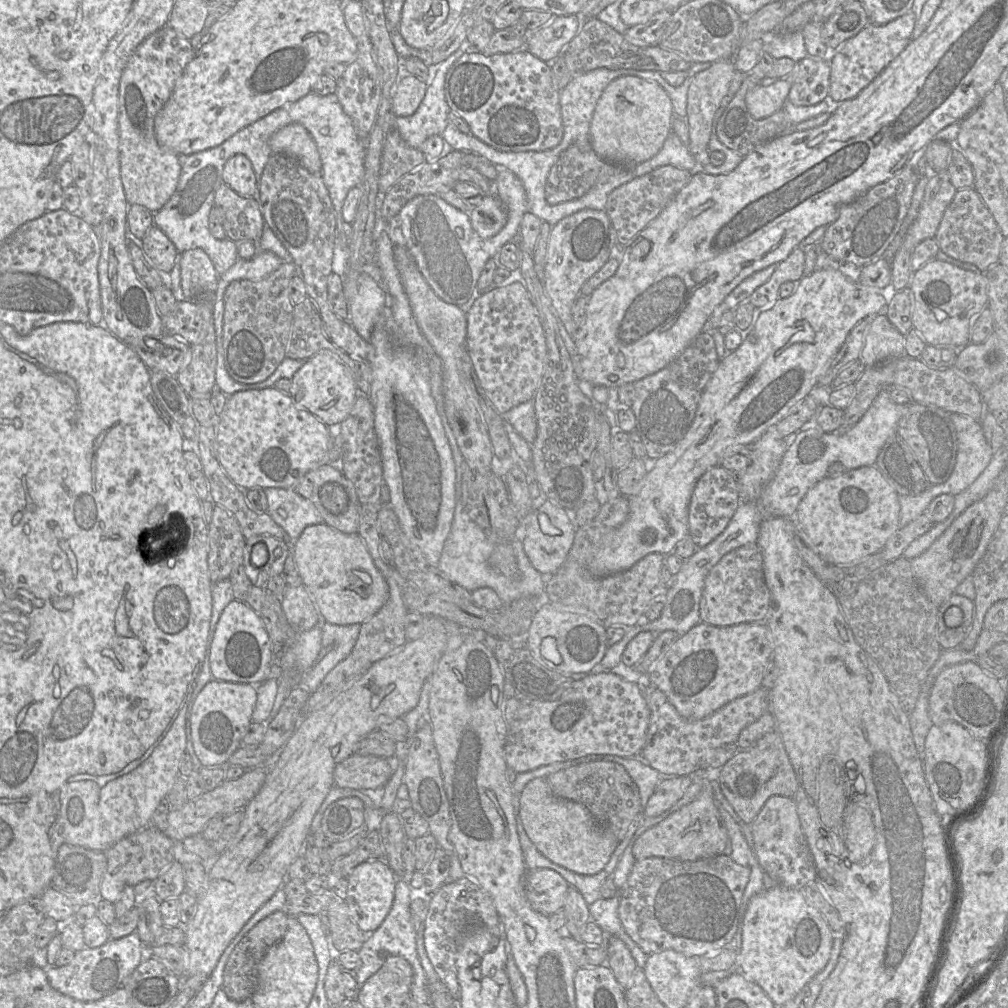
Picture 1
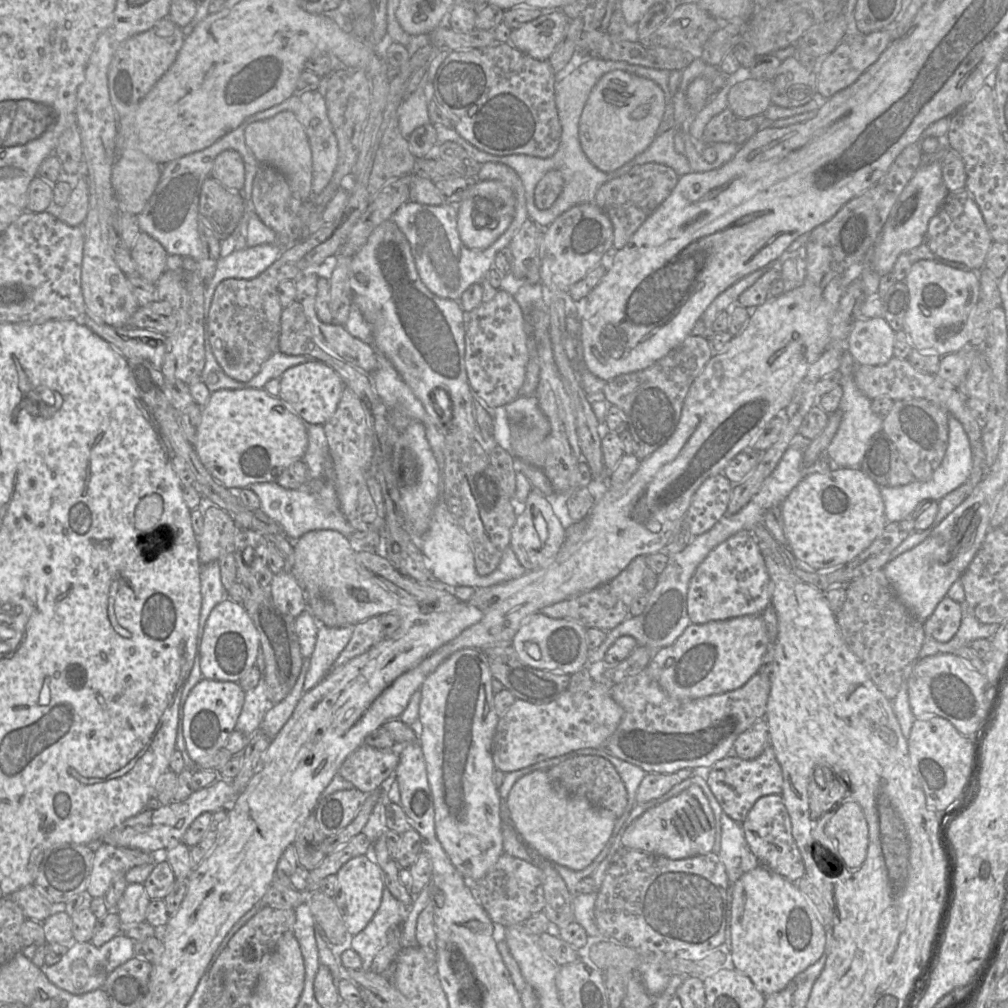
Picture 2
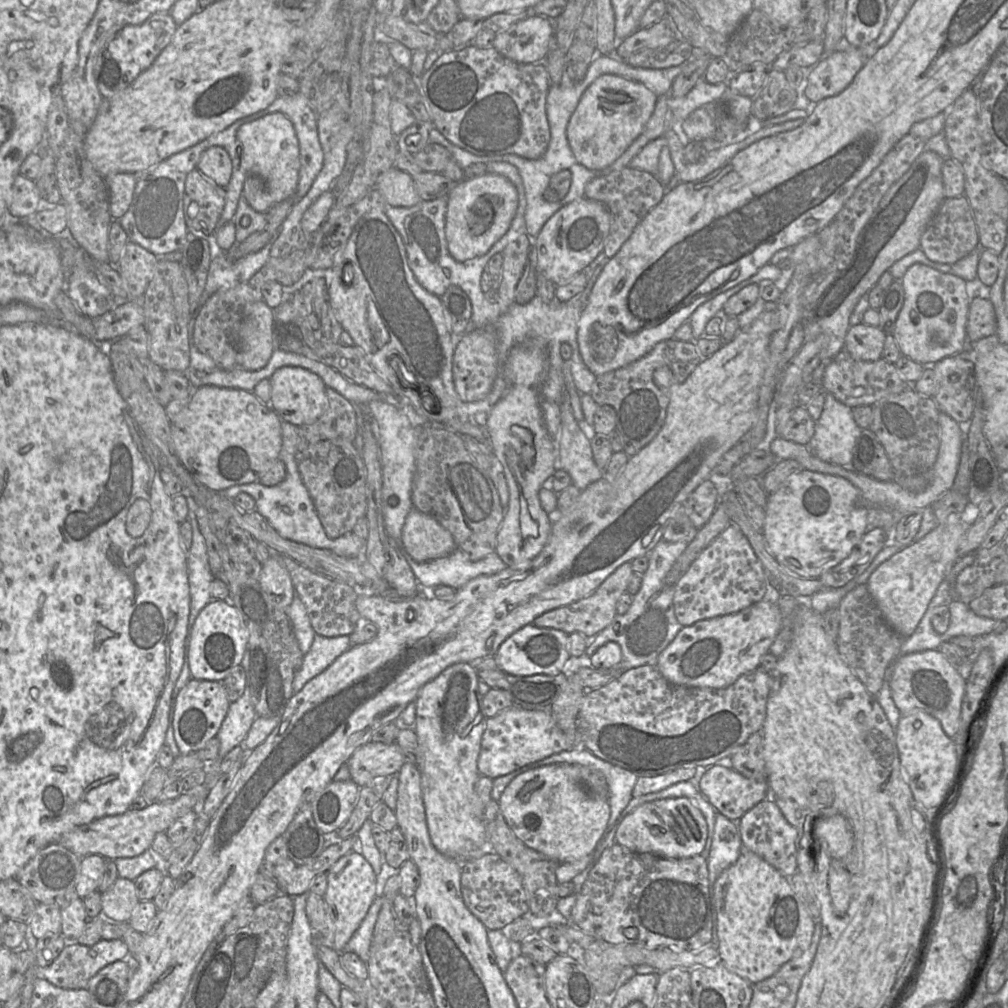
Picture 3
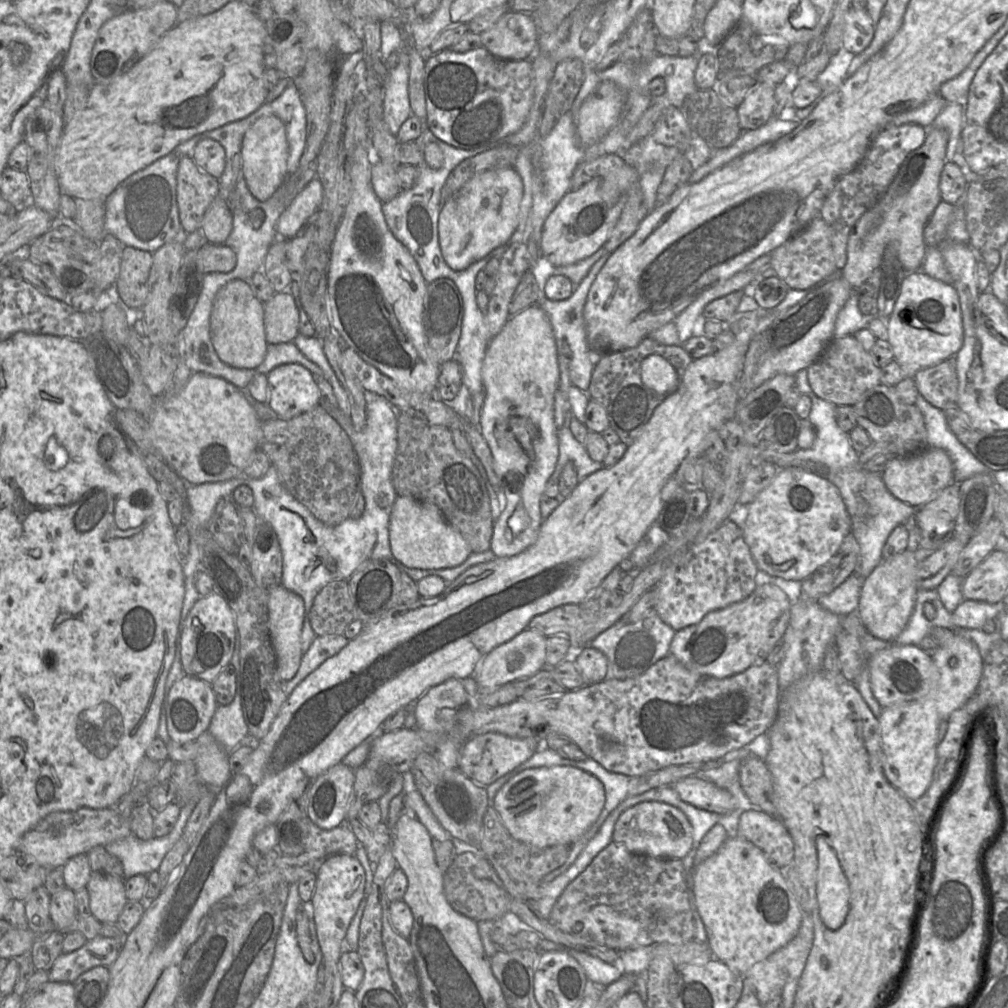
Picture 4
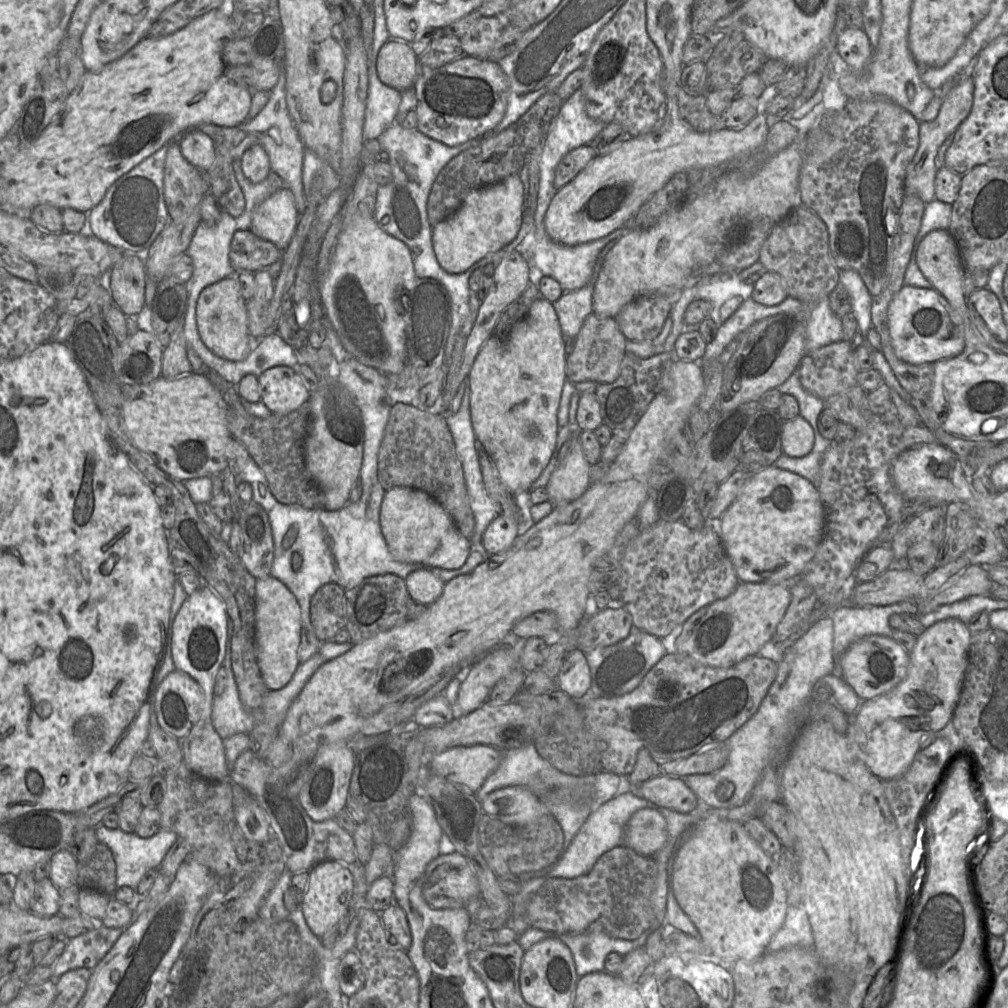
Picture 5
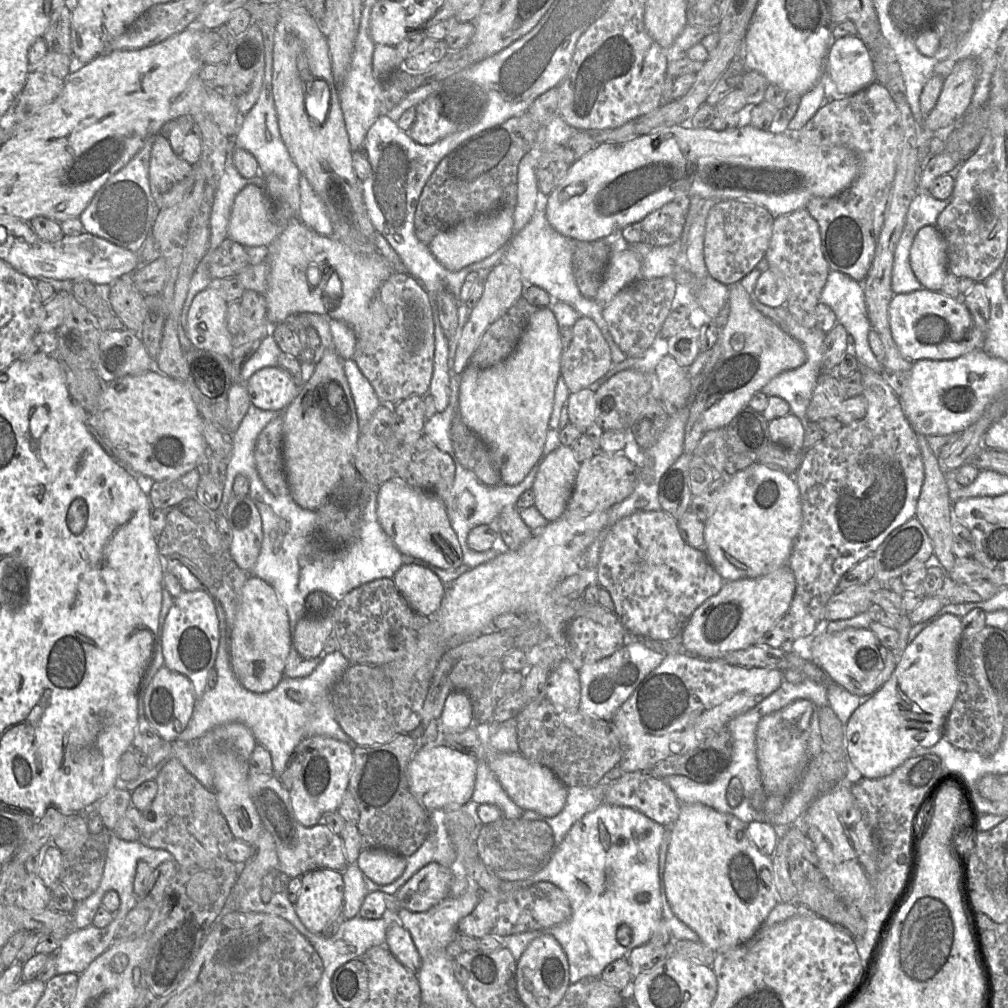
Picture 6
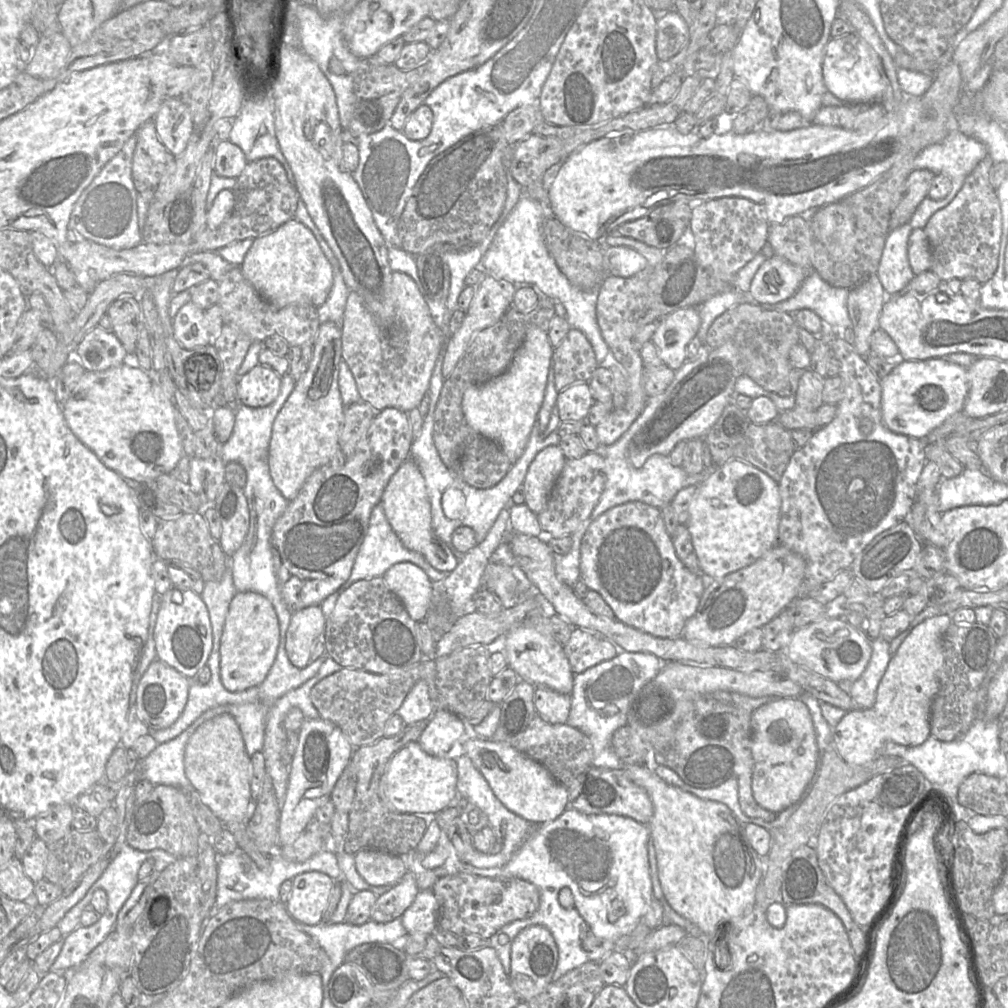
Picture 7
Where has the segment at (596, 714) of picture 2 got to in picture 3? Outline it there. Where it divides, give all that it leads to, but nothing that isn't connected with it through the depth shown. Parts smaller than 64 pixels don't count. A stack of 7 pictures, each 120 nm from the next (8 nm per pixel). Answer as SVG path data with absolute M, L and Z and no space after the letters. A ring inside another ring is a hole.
M511 705L497 715L487 718L477 762L478 772L481 776L494 779L576 746L578 718L576 735L568 737L556 724L550 709L529 710Z

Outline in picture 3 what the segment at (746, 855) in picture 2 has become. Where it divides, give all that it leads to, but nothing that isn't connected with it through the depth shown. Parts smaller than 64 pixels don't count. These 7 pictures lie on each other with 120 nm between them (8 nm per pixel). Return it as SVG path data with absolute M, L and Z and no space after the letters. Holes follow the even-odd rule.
M717 812L707 867L710 884L734 864L743 851L738 824Z

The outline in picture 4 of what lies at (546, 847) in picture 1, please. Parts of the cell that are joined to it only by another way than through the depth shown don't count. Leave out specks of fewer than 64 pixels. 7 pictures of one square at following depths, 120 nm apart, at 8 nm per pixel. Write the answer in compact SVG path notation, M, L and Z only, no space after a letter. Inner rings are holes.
M573 766L523 770L496 793L492 806L516 840L535 847L571 846L597 820L605 805L602 783L592 774Z

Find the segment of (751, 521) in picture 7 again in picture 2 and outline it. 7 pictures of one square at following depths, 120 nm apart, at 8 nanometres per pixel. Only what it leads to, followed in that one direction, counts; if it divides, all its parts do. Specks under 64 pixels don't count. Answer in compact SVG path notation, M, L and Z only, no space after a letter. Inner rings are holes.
M861 469L812 473L780 505L784 533L793 556L814 569L828 569L854 559L888 523L879 485Z

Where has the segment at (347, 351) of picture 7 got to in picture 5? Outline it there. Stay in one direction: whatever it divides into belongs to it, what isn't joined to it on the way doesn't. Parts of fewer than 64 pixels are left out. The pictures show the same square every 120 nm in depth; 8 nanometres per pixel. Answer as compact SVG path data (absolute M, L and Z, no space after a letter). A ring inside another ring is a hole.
M418 278L411 291L403 291L409 298L409 318L406 325L406 360L402 371L387 374L390 389L421 389L429 382L446 376L445 349L452 325L452 301L446 287L433 278Z

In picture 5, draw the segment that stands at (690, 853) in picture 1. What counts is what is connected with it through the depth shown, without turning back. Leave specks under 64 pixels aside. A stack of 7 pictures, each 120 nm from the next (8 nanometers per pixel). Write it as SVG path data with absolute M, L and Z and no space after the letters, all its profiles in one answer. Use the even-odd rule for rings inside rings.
M642 808L626 823L622 846L632 849L641 856L653 858L667 840L667 822L660 811Z

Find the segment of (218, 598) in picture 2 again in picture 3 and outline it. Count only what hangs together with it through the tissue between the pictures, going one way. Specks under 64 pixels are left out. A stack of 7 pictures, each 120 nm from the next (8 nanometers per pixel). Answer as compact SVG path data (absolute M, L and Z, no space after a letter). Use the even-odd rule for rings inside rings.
M191 494L188 498L187 520L192 526L192 545L187 555L187 576L190 591L188 629L192 629L200 611L212 600L210 584L214 579L211 572L205 537L196 518L196 505L200 503Z

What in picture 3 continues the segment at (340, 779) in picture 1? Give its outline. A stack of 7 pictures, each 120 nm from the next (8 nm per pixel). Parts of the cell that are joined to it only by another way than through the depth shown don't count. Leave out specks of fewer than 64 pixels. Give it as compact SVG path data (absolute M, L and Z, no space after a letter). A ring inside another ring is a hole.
M369 741L360 746L347 761L351 780L360 788L376 778L395 776L406 762L396 743Z

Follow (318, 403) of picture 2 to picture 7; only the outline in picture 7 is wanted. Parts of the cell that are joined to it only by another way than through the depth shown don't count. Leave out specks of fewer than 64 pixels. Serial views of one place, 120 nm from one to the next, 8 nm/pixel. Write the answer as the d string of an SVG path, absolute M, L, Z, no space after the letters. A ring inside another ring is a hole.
M258 364L240 377L237 384L239 403L250 407L264 407L278 397L281 376L272 368Z

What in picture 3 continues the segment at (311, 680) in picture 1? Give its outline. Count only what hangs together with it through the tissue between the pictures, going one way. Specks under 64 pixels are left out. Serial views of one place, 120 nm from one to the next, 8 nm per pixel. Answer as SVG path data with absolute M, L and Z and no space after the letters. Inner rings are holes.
M316 634L310 650L304 655L300 668L295 672L293 692L299 692L307 682L326 670L350 646L350 635L324 637Z

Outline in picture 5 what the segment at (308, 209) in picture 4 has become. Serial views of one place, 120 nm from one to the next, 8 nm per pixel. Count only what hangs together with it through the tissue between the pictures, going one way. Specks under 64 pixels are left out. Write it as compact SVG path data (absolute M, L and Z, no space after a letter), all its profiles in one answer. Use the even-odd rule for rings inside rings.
M283 188L255 208L250 231L285 250L294 235L299 218L300 213L292 191Z

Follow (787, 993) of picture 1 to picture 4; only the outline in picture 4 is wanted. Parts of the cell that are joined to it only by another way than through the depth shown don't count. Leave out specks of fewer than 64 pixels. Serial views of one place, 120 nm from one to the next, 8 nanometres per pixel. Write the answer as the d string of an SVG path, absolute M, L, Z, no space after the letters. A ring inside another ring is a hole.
M741 836L729 837L712 856L695 865L689 872L690 896L699 915L710 947L716 958L739 974L787 944L797 933L801 911L782 875L753 843Z

